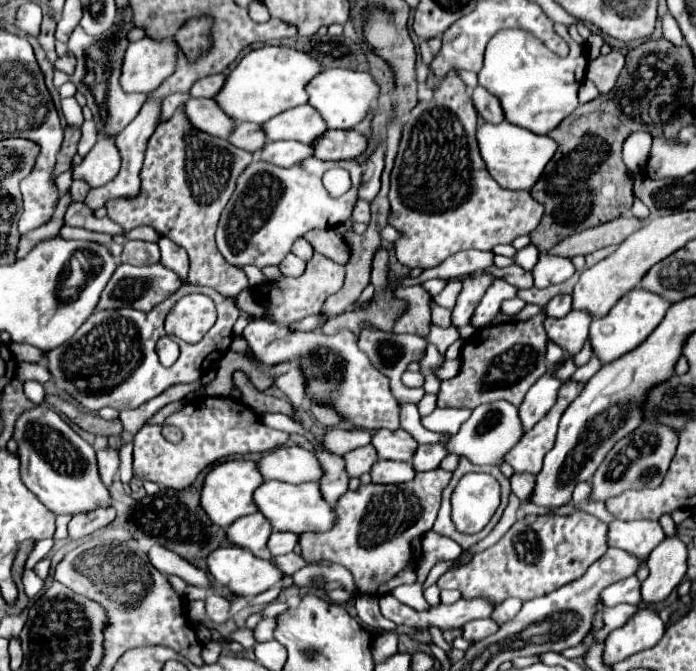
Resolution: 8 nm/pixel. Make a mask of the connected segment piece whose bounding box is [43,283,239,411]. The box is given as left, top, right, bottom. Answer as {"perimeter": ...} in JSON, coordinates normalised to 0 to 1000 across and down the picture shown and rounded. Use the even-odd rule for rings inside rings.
{"perimeter":[[[266,422],[257,428],[254,437],[249,437],[243,446],[237,446],[234,452],[228,452],[211,466],[194,463],[194,461],[154,461],[154,463],[134,466],[96,511],[65,526],[62,535],[68,541],[68,553],[79,568],[79,577],[96,583],[125,613],[142,613],[148,607],[162,607],[168,613],[194,610],[203,601],[231,589],[231,583],[237,583],[249,571],[283,568],[300,550],[306,550],[309,538],[315,538],[323,529],[323,523],[329,523],[332,499],[335,499],[332,487],[341,478],[341,472],[343,472],[343,463],[332,446],[315,440],[300,428],[283,428],[283,425]],[[269,437],[292,437],[303,443],[312,455],[315,472],[306,490],[297,496],[297,502],[292,502],[286,511],[272,514],[254,505],[260,517],[260,529],[251,547],[240,550],[228,541],[228,532],[223,526],[223,511],[231,502],[237,502],[237,490],[234,490],[237,466],[257,443]]]}

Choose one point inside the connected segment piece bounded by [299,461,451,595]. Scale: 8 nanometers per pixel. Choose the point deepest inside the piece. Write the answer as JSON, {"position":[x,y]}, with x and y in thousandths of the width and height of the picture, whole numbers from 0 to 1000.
{"position":[537,782]}

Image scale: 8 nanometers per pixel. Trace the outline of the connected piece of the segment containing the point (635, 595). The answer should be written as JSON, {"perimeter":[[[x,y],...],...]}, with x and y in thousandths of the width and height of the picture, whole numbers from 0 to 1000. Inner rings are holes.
{"perimeter":[[[909,857],[901,863],[892,863],[864,881],[864,893],[869,905],[884,905],[889,899],[921,899],[921,866]]]}

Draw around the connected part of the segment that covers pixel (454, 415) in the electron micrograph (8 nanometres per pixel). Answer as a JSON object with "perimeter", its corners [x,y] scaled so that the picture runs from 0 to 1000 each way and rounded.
{"perimeter":[[[625,610],[619,618],[614,618],[614,621],[605,621],[605,633],[608,636],[614,636],[614,639],[619,639],[619,642],[642,642],[642,645],[648,645],[648,648],[654,648],[662,636],[662,630],[668,630],[668,624],[677,618],[677,613],[674,610]]]}

